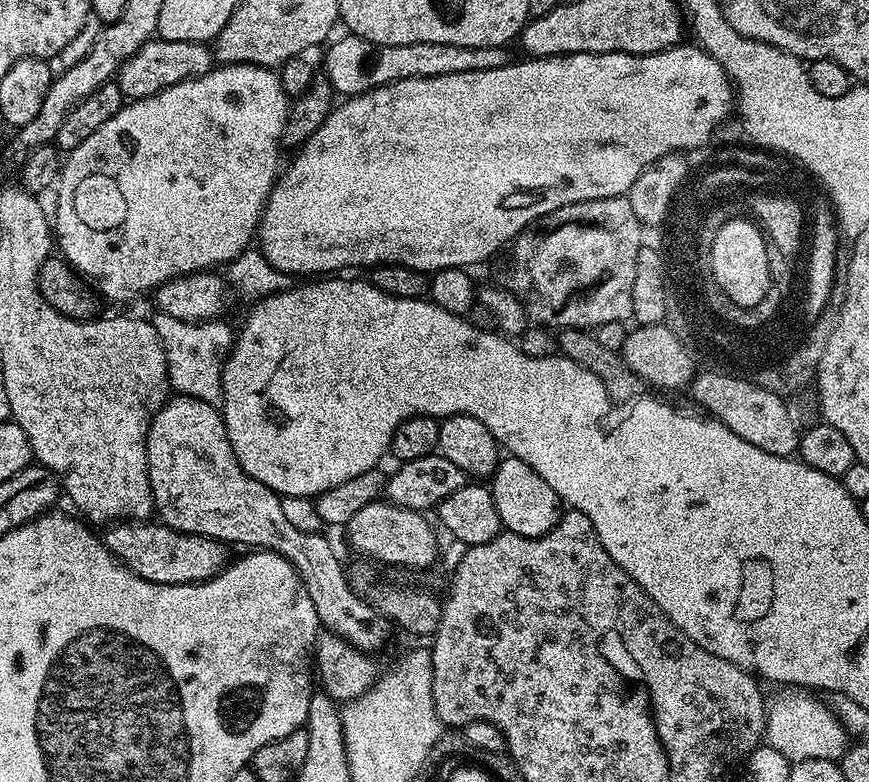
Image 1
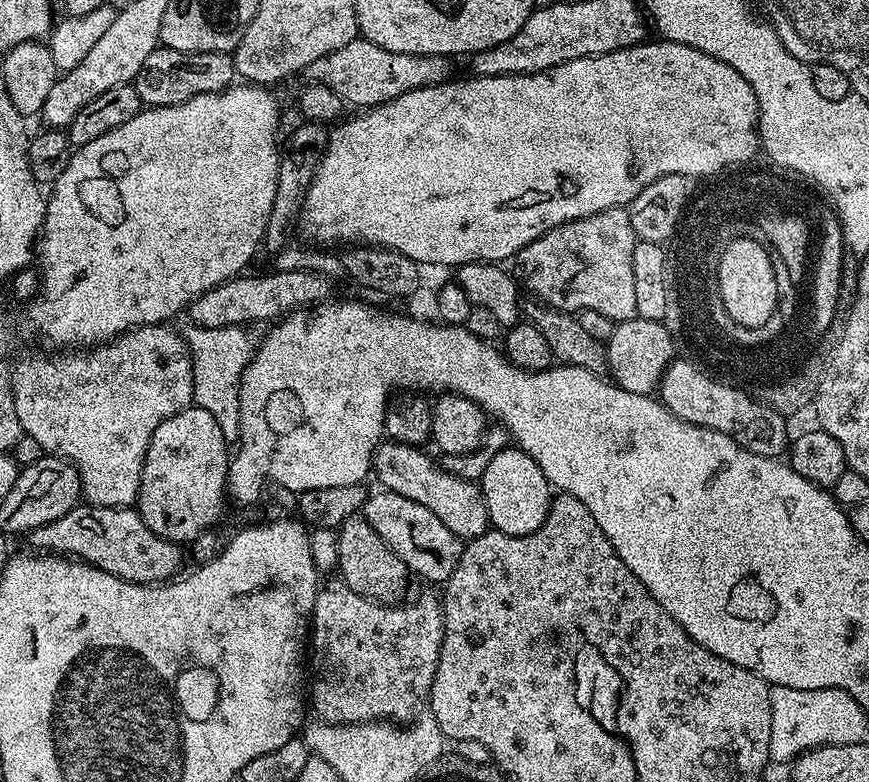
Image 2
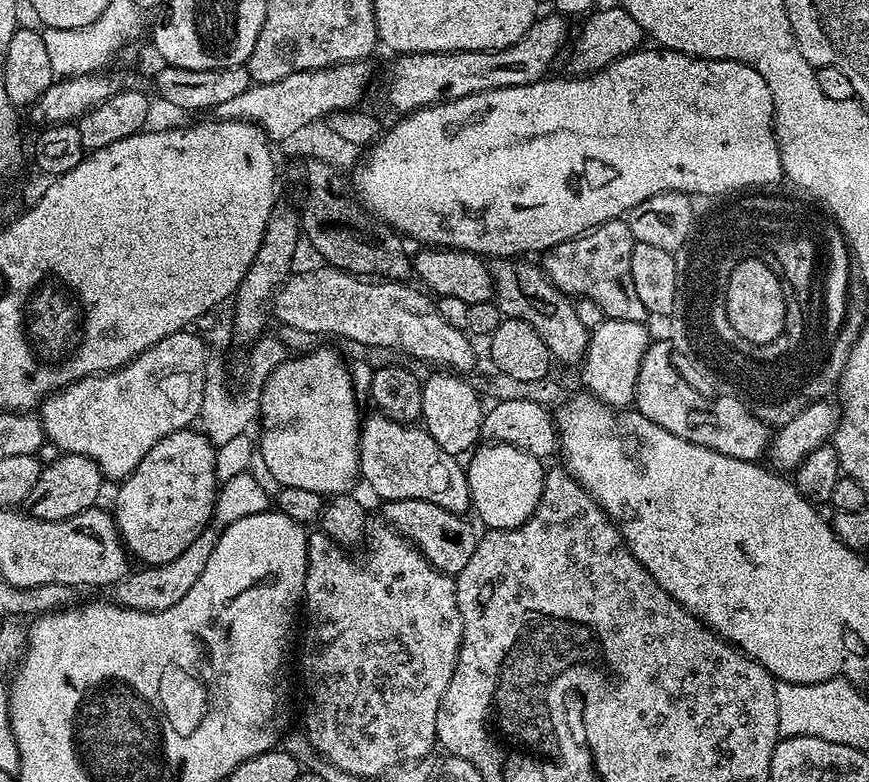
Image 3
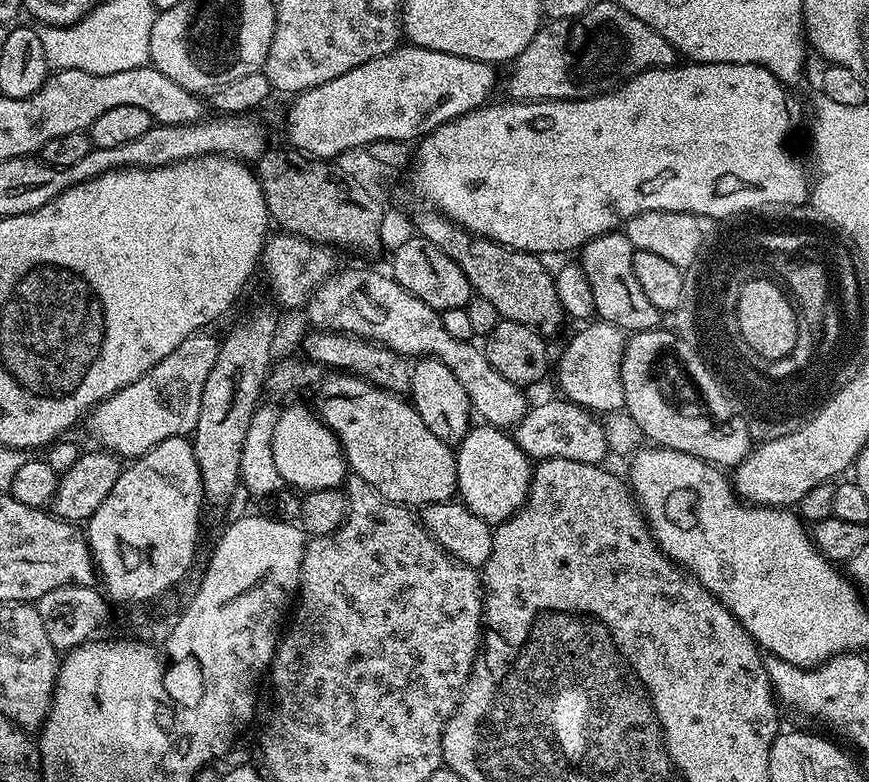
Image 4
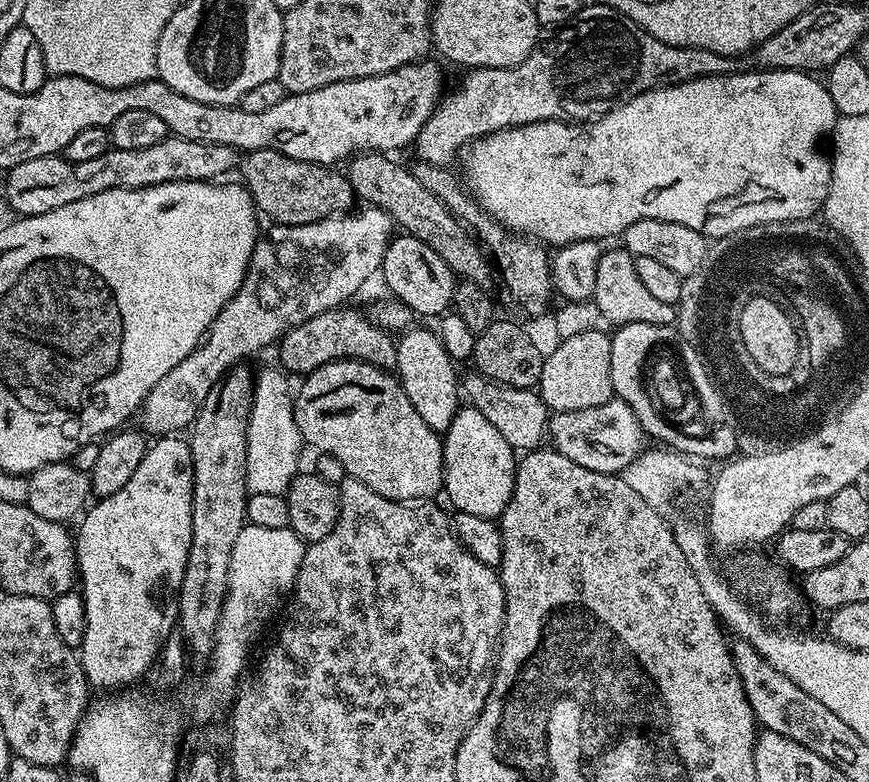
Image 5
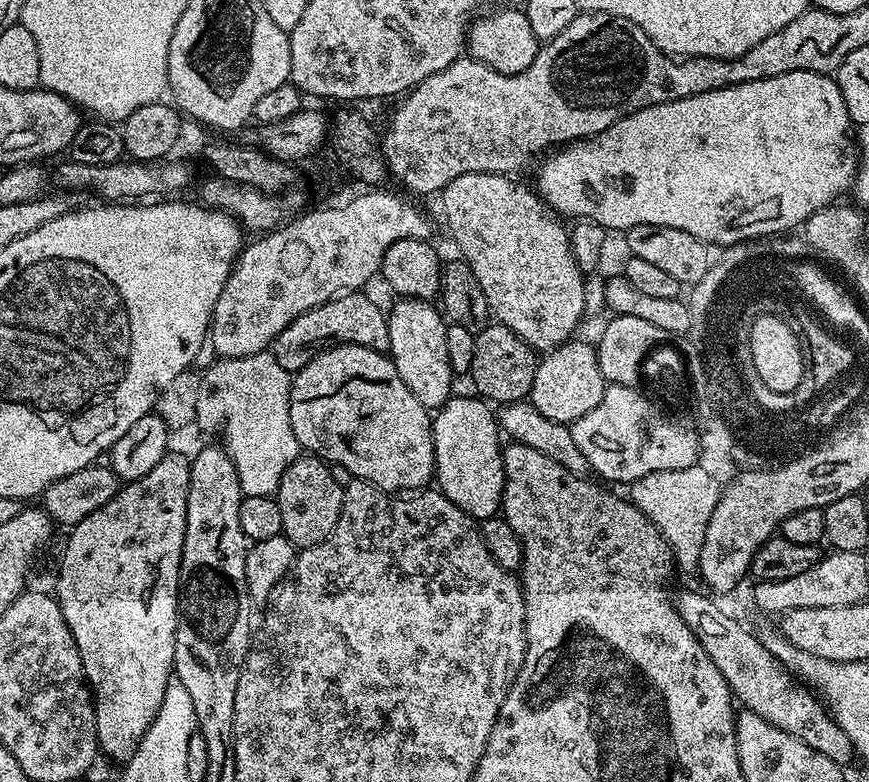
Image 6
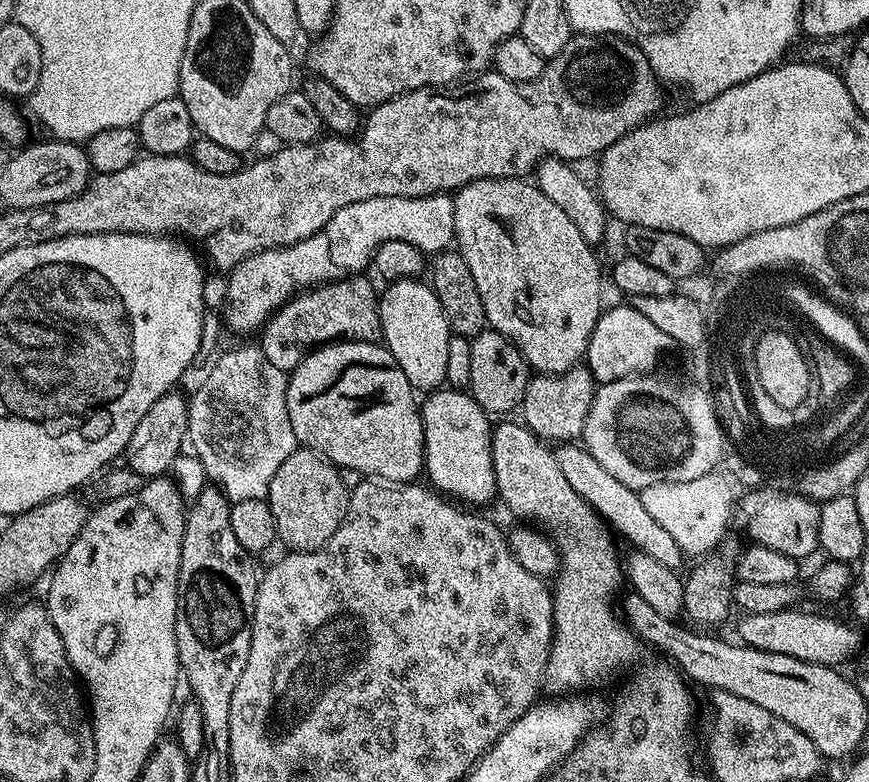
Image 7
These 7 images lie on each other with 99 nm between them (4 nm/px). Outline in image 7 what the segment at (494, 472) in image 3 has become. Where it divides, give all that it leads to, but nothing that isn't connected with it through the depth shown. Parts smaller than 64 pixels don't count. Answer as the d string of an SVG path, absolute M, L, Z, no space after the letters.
M444 386L423 397L420 417L424 427L424 472L432 479L431 487L449 497L457 496L452 497L457 501L465 500L460 502L468 506L495 501L498 493L492 465L493 425L488 424L489 413L484 412L467 391Z

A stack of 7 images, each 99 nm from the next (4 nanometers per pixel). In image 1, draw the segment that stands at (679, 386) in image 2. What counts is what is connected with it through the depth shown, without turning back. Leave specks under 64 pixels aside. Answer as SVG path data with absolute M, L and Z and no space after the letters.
M703 372L693 379L690 393L709 417L719 420L731 432L738 434L738 438L750 442L750 446L766 450L766 454L789 458L797 455L802 432L783 395L763 388L752 378L743 380L740 376L727 376L724 372Z

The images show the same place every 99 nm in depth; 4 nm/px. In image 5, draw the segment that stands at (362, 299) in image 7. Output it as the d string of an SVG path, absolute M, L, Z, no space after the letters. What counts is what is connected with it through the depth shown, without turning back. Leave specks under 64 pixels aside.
M352 307L331 308L284 333L278 341L278 349L280 348L279 367L288 374L293 374L292 372L307 374L318 370L323 364L329 364L332 360L361 360L385 370L395 369L396 340L385 329L379 328L375 319L368 317L367 320L358 309Z

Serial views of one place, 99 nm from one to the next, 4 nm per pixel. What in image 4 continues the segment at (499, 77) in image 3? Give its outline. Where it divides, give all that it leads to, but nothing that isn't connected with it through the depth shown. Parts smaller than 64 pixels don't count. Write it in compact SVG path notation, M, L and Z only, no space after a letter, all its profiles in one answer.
M397 46L394 51L382 54L378 58L374 58L370 62L362 62L362 66L354 66L354 70L346 70L346 74L342 74L338 78L330 78L330 82L326 82L322 86L314 86L308 88L305 92L299 93L295 97L296 100L288 108L288 117L284 120L284 132L288 135L287 143L297 150L303 150L307 155L318 160L332 160L336 155L346 154L352 148L362 148L371 146L379 142L379 140L406 140L409 142L419 141L421 138L433 132L438 126L442 126L446 122L456 120L459 116L464 116L468 112L472 112L476 108L482 108L489 103L492 91L496 88L496 72L497 65L490 62L482 62L474 58L462 58L458 54L446 54L438 50L430 50L429 48L417 48L415 46Z

